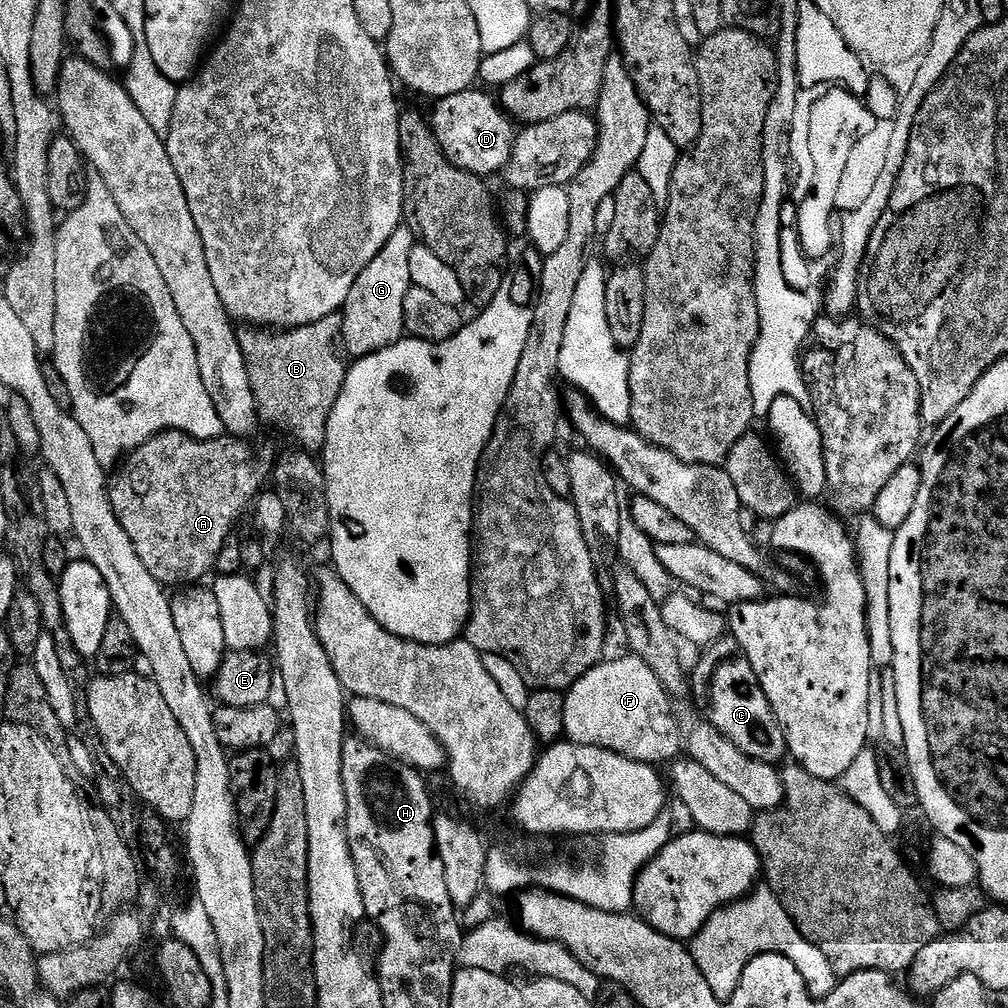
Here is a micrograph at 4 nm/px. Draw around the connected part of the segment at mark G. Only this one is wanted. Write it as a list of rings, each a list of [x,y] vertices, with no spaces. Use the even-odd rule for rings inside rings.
[[[401,226],[394,230],[394,234],[386,238],[386,246],[374,254],[370,266],[366,266],[366,270],[358,274],[354,286],[350,286],[350,294],[342,309],[342,338],[349,357],[369,356],[405,339],[406,294],[414,286],[410,278],[410,250],[417,247],[418,237],[411,228]]]

